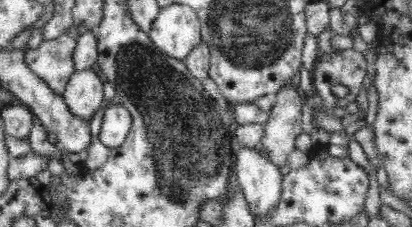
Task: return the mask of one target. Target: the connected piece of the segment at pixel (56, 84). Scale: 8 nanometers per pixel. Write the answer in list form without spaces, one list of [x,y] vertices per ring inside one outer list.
[[[73,25],[65,35],[44,40],[37,50],[25,51],[30,70],[58,95],[63,95],[70,77],[76,72],[73,53],[79,37],[79,30]]]

